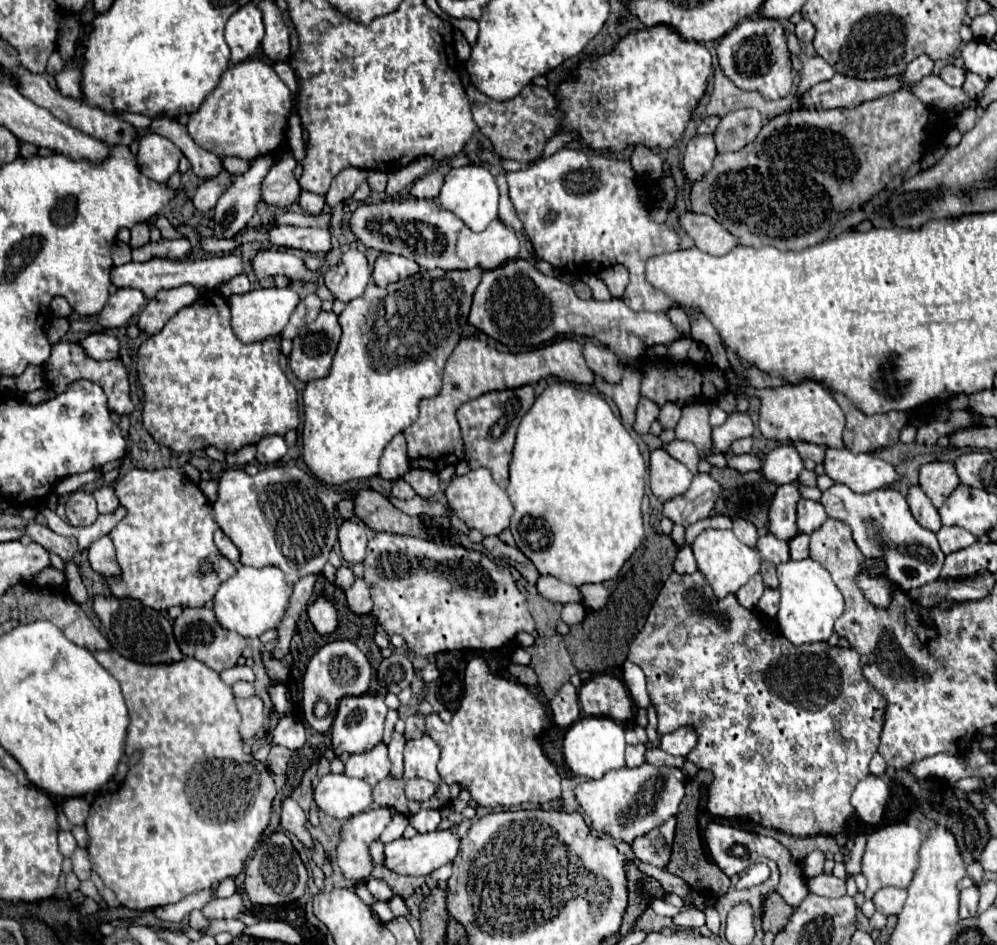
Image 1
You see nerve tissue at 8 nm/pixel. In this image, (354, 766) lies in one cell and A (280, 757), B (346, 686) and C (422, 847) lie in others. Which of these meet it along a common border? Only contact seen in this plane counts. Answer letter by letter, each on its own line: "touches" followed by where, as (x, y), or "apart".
A: apart
B: apart
C: apart

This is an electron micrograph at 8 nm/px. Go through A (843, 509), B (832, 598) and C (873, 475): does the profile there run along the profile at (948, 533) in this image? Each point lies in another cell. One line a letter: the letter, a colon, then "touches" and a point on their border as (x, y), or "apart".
A: touches (939, 544)
B: apart
C: apart

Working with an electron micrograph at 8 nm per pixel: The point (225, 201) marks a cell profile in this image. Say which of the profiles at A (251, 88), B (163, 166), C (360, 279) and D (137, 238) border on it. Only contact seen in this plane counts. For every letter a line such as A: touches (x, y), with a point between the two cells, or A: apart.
A: touches (267, 152)
B: apart
C: apart
D: apart

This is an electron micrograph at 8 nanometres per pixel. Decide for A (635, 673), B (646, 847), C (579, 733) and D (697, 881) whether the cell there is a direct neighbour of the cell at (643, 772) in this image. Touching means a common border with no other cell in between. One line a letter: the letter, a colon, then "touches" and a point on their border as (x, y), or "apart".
A: apart
B: touches (651, 829)
C: touches (604, 773)
D: touches (682, 799)

